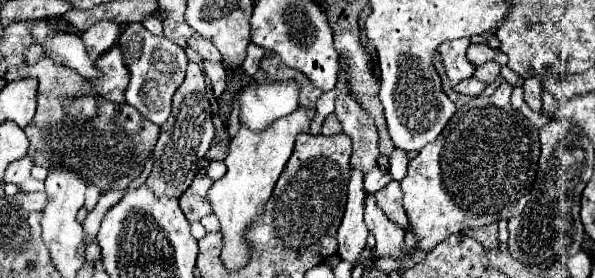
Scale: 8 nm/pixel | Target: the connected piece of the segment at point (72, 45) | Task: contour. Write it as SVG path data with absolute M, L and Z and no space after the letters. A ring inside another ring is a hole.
M37 21L33 27L33 35L37 37L39 45L47 49L47 55L57 63L77 71L83 79L99 77L99 69L89 59L87 49L77 33L61 33L47 21Z

